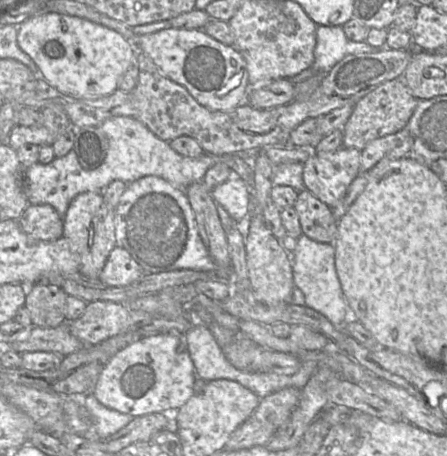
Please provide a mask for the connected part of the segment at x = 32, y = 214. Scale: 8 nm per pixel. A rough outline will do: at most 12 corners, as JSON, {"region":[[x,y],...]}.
{"region":[[29,203],[18,221],[34,240],[55,241],[63,218],[49,204]]}

